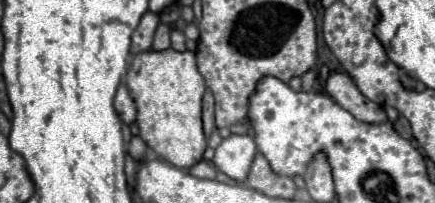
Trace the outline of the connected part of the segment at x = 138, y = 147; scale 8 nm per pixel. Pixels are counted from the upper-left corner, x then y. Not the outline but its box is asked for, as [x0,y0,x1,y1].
[128,136,146,162]

